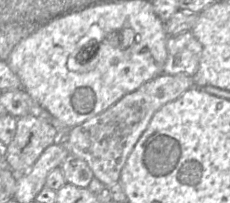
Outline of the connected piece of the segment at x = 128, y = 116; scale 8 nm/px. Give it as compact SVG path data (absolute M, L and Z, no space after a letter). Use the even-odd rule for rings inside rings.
M186 73L161 74L143 83L138 89L124 95L104 112L70 128L65 133L65 144L69 153L86 161L94 177L106 186L114 184L119 181L120 172L129 154L147 128L153 114L193 86L192 76Z

